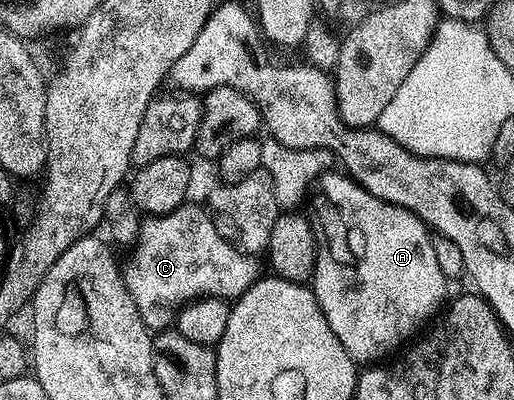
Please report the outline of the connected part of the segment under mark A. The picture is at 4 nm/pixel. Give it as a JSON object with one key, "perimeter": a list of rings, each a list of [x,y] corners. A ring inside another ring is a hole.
{"perimeter":[[[323,171],[310,188],[310,200],[312,198],[310,219],[312,222],[312,231],[316,234],[317,246],[316,265],[312,270],[310,287],[312,293],[316,296],[318,306],[326,314],[326,322],[330,322],[330,330],[334,330],[338,342],[342,342],[342,346],[349,352],[353,360],[357,362],[363,362],[363,360],[368,360],[364,362],[380,362],[385,359],[383,356],[387,352],[394,351],[419,326],[420,320],[428,320],[436,311],[436,315],[441,311],[442,305],[445,303],[444,295],[447,294],[450,284],[449,281],[444,279],[442,270],[438,267],[438,262],[434,255],[434,246],[432,245],[433,233],[427,224],[422,223],[410,210],[406,210],[397,204],[386,202],[374,194],[370,194],[362,185],[357,184],[351,176],[345,174],[343,171],[332,171]]]}

